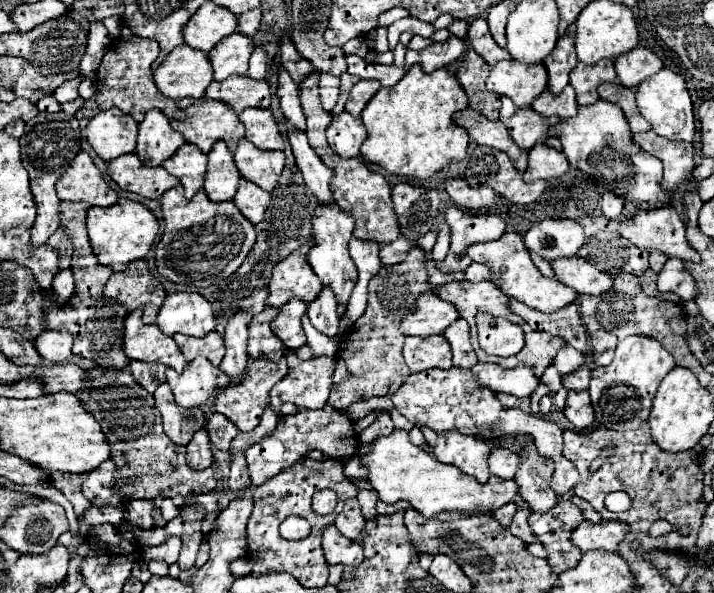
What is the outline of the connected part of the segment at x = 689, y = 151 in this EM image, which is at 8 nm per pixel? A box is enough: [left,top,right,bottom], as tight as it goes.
[634,131,694,189]

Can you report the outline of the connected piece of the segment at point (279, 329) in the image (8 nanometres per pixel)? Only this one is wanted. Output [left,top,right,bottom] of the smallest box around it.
[272,299,308,349]

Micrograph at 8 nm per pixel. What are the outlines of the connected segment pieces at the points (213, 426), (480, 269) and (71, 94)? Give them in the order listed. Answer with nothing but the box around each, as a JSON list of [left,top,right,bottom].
[[208,413,238,449],[464,263,490,283],[54,75,82,103]]

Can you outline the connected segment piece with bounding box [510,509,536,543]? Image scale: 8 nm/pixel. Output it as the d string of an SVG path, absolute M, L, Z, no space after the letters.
M518 509L518 513L514 515L514 519L512 519L512 523L510 523L512 533L514 533L516 537L520 537L524 543L536 541L536 537L532 535L532 531L530 531L530 527L528 527L528 521L526 521L528 515L530 515L530 509Z

